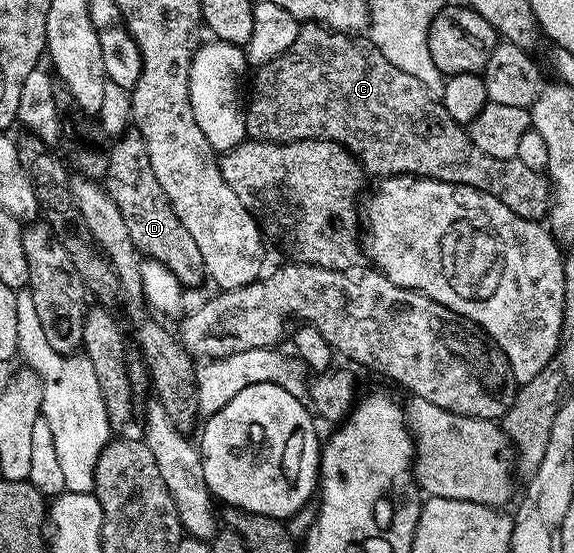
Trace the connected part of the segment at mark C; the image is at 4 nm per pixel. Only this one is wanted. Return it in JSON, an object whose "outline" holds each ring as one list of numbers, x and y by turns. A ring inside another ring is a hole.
{"outline":[[316,23,302,24,295,43,291,43,291,47,287,47,287,51,283,51,283,55,271,59,265,65,256,66,254,73,257,74,254,77,252,74,251,77,253,94,250,97,248,94,247,108,245,109,245,132,252,140,279,141,282,143,287,141,312,141,314,139,335,141,361,162,366,174,378,173,376,176,381,179,408,175,410,177,435,179,443,183,451,183,452,185,466,185,472,189,483,191,495,199,499,199,499,203,511,207,511,211,515,211,515,215,519,215,528,221,541,221,548,214,551,204,551,186,548,176,544,172,536,173,531,171,531,167,526,167,522,161,516,159,504,161,503,159,495,159,495,155,487,155,487,151,479,151,479,147,475,147,475,143,469,137,466,126,460,125,455,119,451,119,451,115,446,111,444,105,441,104,438,98,432,97,425,90,423,83,419,83,419,79,414,79,412,75,407,75,407,71,399,71,399,67,387,63,387,58,383,56,383,51,379,51,379,47,375,47,373,42,364,36,330,31,324,25]]}

